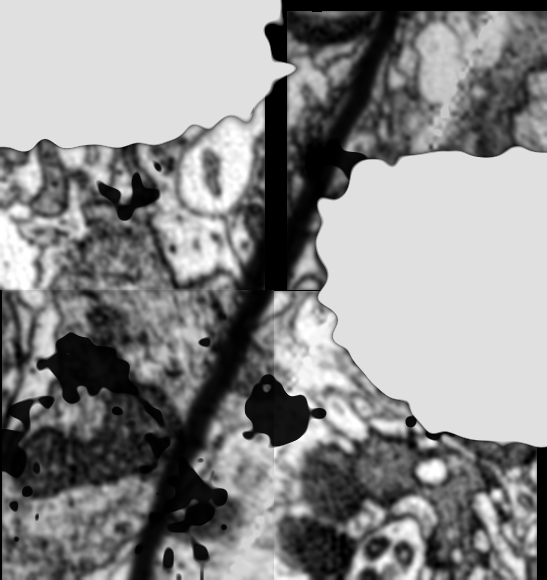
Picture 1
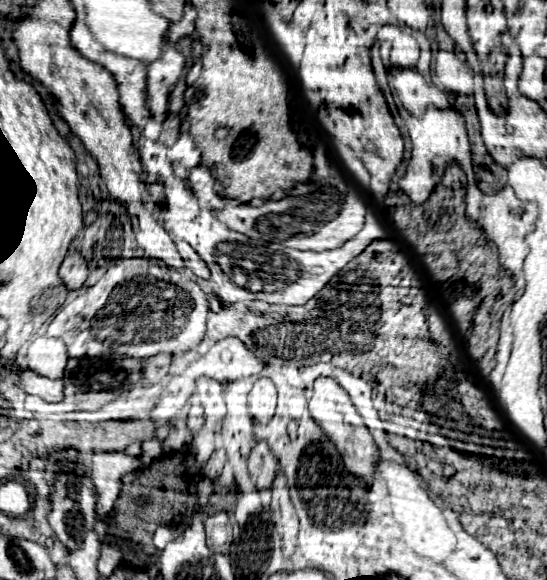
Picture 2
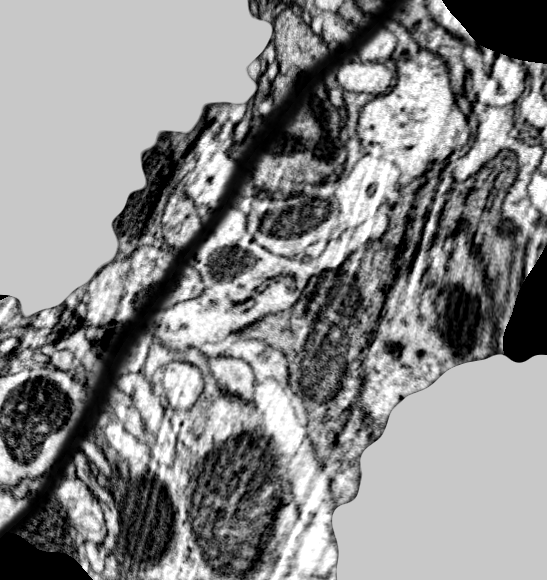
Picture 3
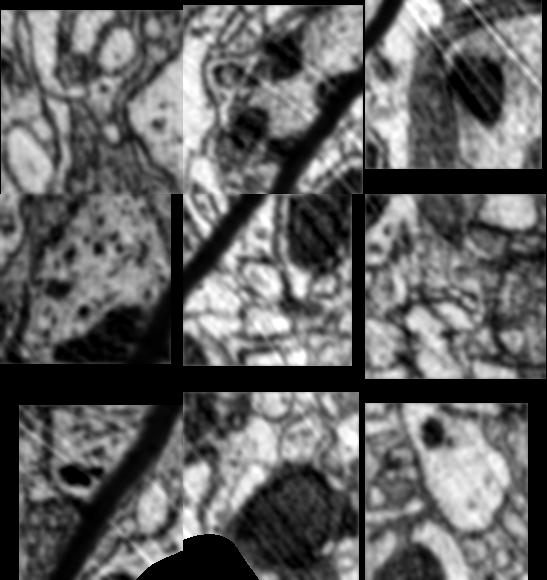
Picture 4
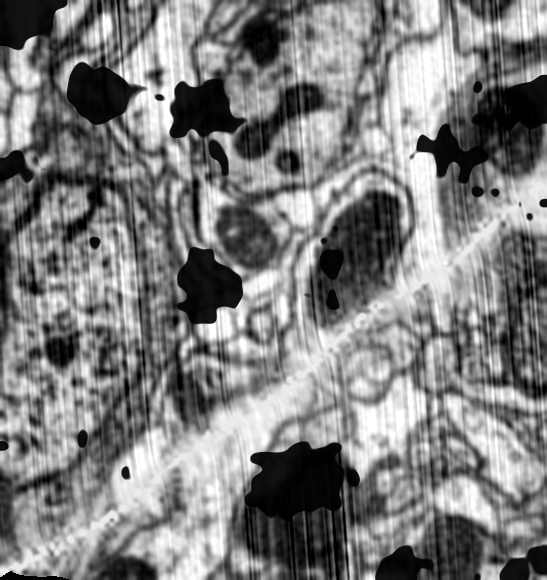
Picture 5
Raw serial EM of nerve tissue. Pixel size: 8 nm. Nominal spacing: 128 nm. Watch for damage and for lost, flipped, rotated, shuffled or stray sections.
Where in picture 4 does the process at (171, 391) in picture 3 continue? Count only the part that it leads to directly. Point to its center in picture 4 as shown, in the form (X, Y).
(273, 400)

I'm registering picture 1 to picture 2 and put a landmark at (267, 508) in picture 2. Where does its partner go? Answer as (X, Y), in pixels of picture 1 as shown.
(286, 506)

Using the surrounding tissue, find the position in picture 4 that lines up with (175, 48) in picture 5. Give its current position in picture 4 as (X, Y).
(192, 69)

